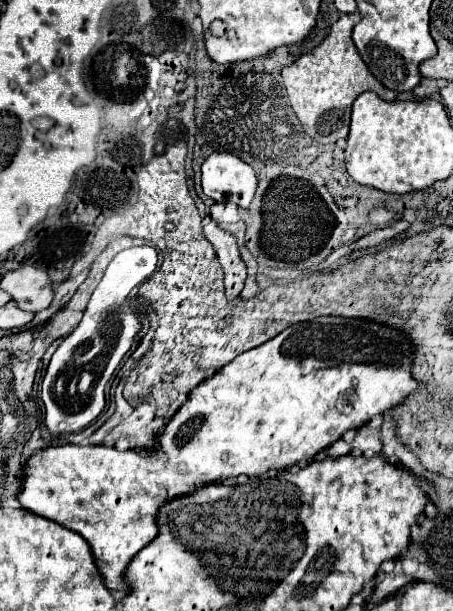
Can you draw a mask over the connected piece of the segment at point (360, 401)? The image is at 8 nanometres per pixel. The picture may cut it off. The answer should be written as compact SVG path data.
M317 317L313 321L295 323L261 347L241 353L209 381L197 385L159 435L159 451L155 451L153 459L144 458L134 450L118 451L105 445L47 447L27 459L19 503L23 509L61 523L85 537L105 577L105 585L113 591L125 591L125 567L155 539L157 509L165 499L187 495L227 477L253 477L271 469L289 469L299 461L311 461L345 431L363 427L375 415L387 413L405 401L409 393L419 389L411 373L413 353L415 347L407 341L403 331L369 319Z

